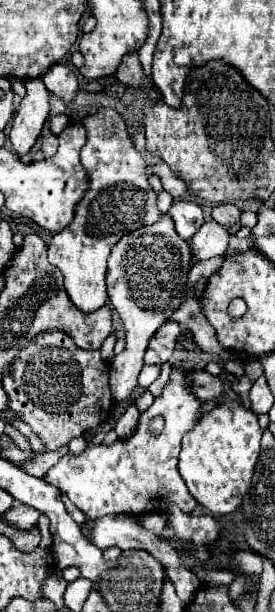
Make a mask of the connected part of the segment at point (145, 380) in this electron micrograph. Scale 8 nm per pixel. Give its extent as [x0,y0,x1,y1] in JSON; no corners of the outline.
[139,365,161,389]

